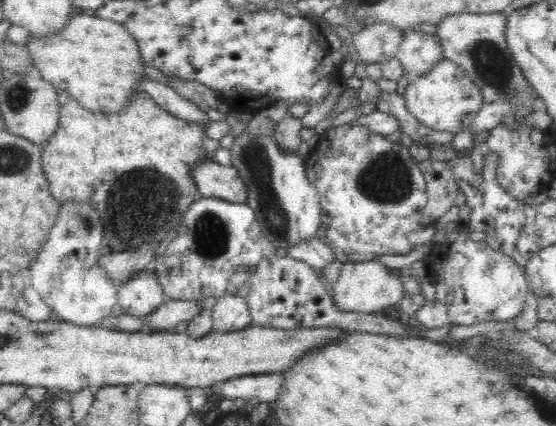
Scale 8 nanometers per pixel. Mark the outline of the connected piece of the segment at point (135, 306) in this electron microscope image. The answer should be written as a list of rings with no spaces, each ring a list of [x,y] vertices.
[[[151,269],[148,273],[132,276],[117,288],[117,303],[125,314],[147,316],[166,301],[158,276]]]

